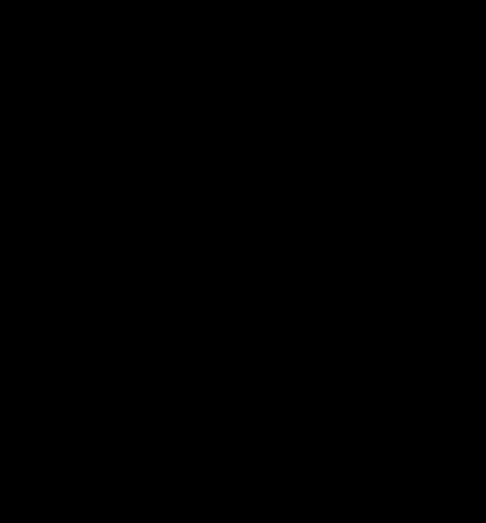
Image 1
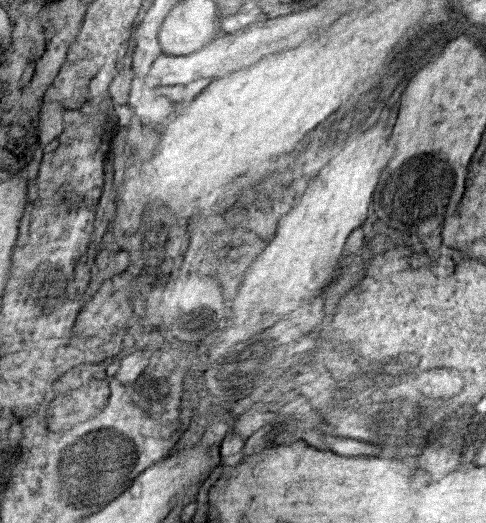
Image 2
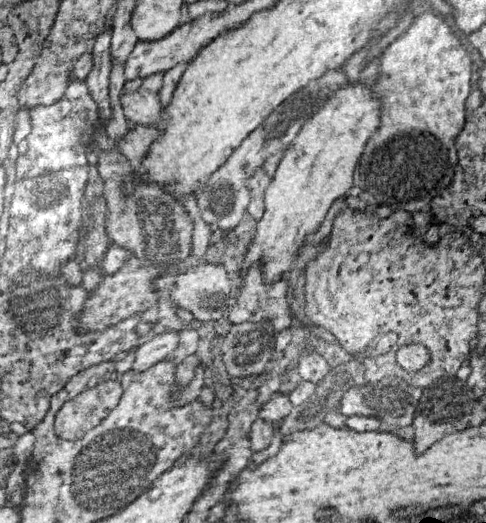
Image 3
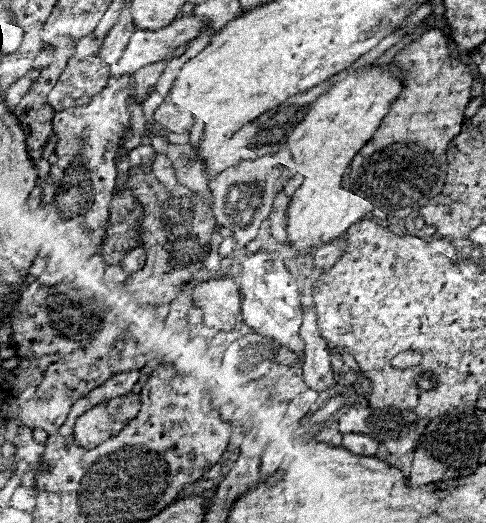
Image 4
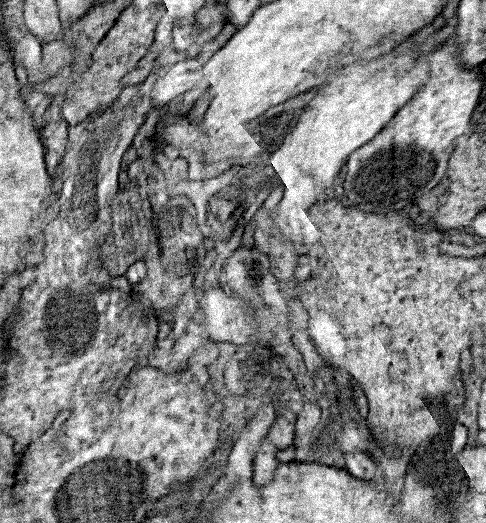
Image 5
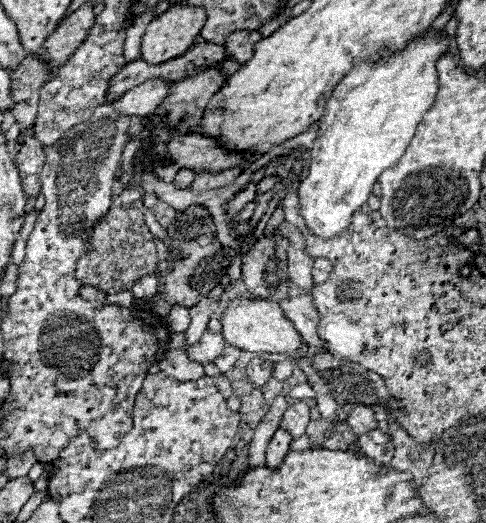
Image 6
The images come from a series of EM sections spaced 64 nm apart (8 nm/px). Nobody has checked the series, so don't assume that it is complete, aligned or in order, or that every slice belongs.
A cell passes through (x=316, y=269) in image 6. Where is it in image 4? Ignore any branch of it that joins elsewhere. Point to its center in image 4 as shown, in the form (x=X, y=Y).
(x=326, y=257)

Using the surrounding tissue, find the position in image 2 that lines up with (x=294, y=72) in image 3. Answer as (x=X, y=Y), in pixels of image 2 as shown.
(x=333, y=91)

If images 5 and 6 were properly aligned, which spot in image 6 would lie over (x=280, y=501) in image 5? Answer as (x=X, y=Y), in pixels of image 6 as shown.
(x=296, y=489)

